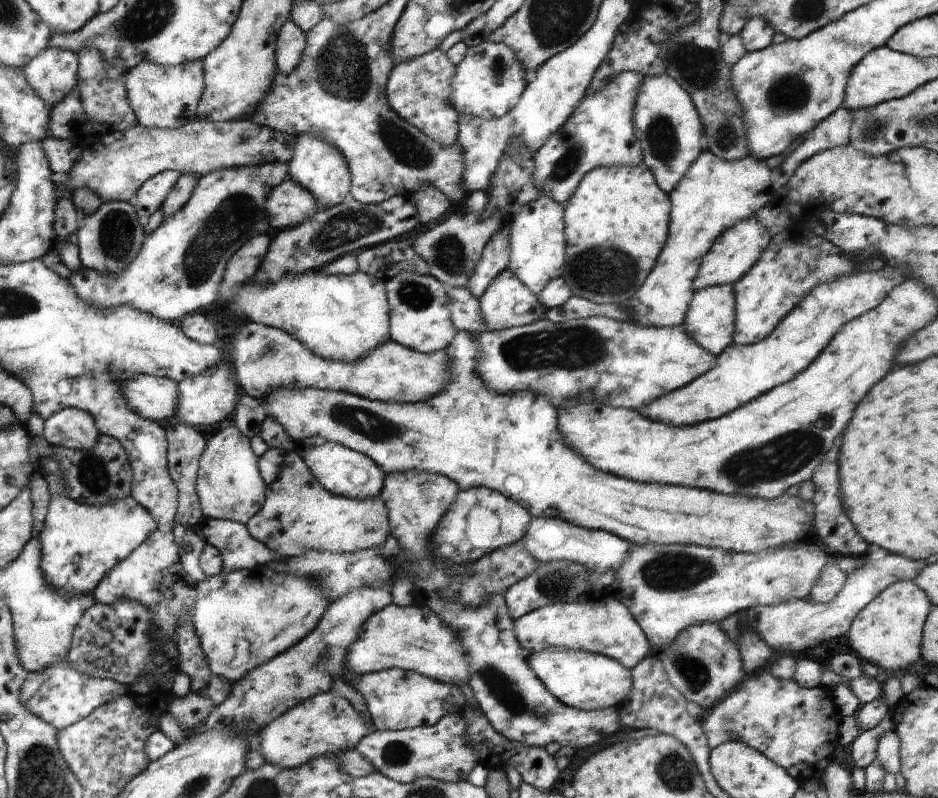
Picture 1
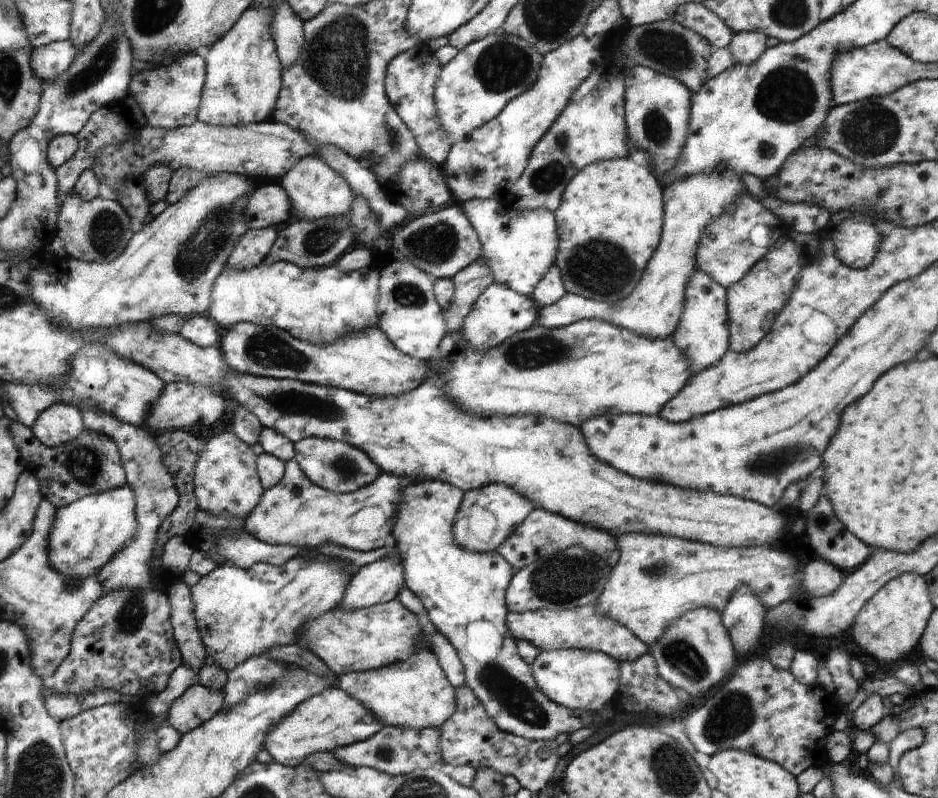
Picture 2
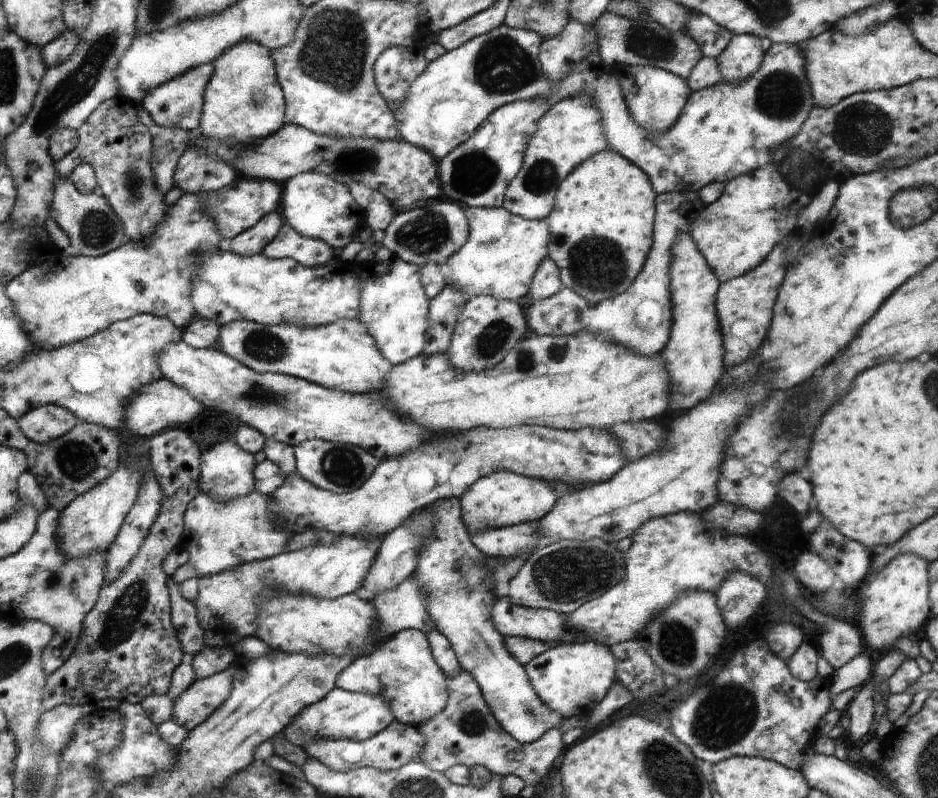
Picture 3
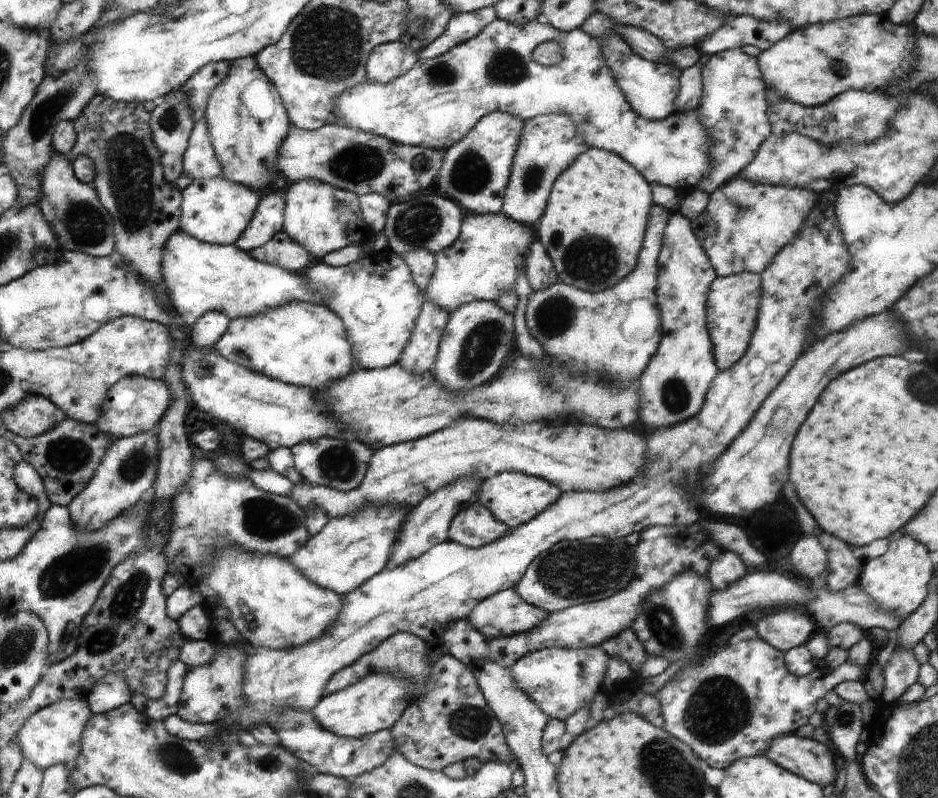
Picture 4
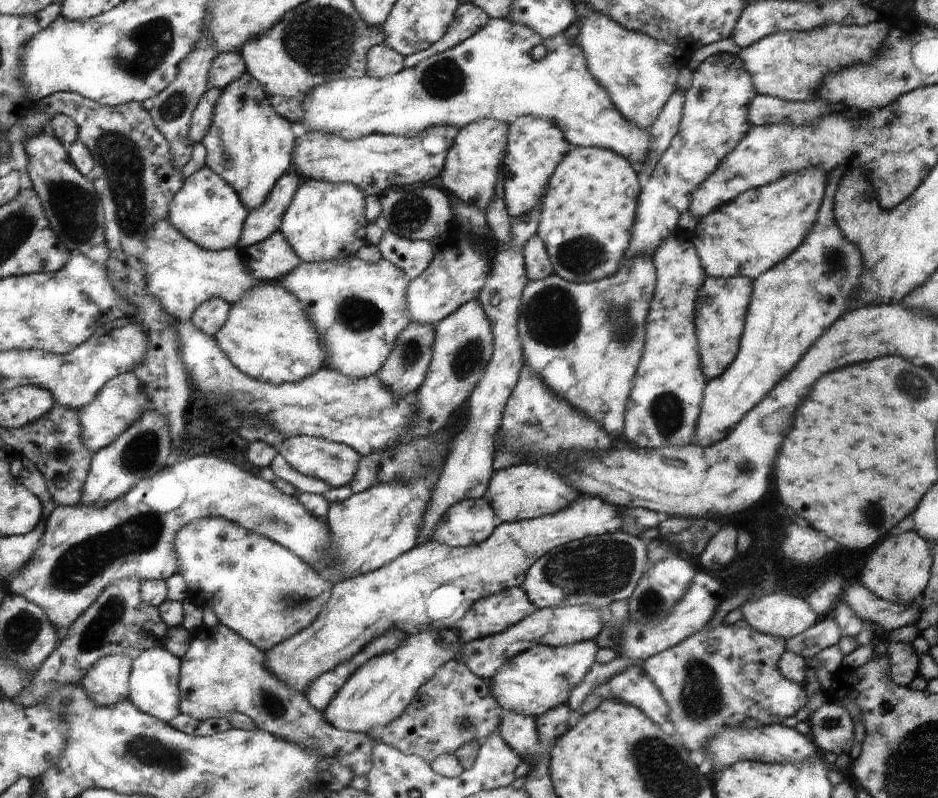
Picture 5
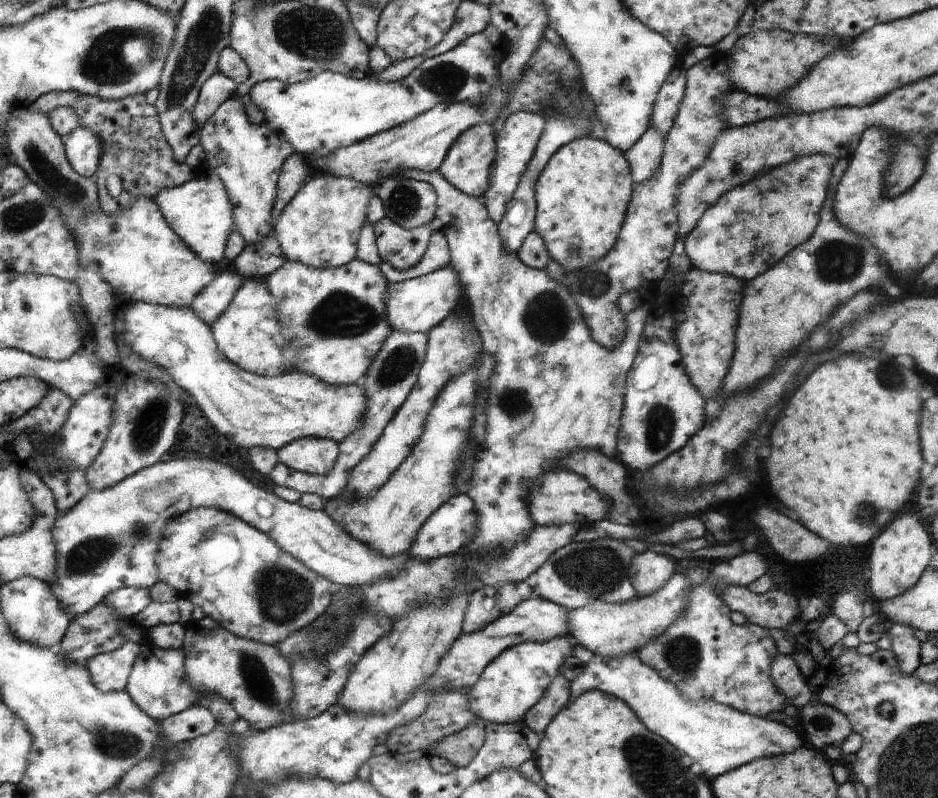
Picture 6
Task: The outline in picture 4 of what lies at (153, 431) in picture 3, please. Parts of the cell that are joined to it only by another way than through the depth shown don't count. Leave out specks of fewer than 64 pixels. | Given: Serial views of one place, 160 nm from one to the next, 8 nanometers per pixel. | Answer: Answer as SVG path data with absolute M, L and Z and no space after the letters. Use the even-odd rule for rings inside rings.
M140 375L125 377L113 385L108 392L108 399L96 426L112 441L148 432L160 424L174 398L173 390L164 379L149 379Z

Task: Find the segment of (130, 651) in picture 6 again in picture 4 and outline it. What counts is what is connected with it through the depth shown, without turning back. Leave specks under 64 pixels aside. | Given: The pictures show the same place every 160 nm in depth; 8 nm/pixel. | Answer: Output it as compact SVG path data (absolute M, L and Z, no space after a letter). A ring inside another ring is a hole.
M109 673L96 682L96 686L85 700L94 714L104 714L131 702L131 693L122 675Z

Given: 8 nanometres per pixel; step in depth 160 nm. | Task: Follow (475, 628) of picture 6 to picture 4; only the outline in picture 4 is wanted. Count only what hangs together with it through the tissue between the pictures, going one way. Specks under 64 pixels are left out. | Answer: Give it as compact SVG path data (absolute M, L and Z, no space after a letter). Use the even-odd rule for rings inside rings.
M516 589L498 591L472 610L468 620L488 638L507 637L532 631L548 613L522 600Z

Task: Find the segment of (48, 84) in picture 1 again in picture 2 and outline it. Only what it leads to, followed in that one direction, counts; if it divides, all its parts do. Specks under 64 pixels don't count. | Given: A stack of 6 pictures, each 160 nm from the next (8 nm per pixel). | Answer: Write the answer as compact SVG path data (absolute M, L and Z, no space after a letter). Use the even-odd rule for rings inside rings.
M69 40L33 47L31 65L35 75L43 83L49 83L69 70L76 53L77 50Z

